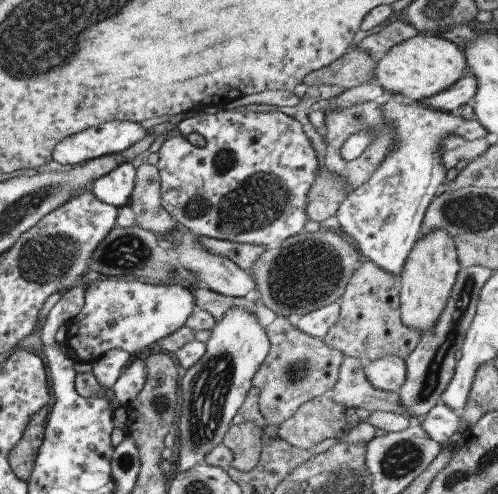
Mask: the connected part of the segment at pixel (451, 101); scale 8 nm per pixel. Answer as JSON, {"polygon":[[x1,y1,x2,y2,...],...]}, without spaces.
{"polygon":[[468,72,463,79,460,79,447,91,439,92,439,95,431,96,430,98,417,101,416,103,422,103,426,107,432,107,437,111,455,113,460,107,471,103,477,92,477,78]]}

